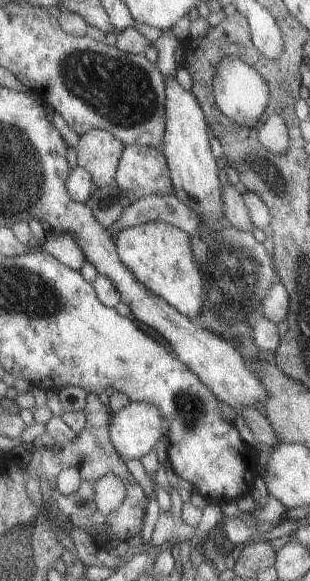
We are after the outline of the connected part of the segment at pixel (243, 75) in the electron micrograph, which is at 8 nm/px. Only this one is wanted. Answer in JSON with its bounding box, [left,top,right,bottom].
[211,57,269,127]

